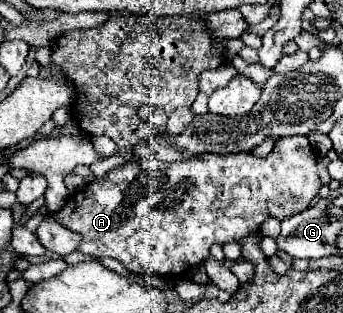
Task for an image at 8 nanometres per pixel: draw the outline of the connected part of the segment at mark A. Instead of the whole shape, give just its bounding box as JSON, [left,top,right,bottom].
[52,135,322,279]

